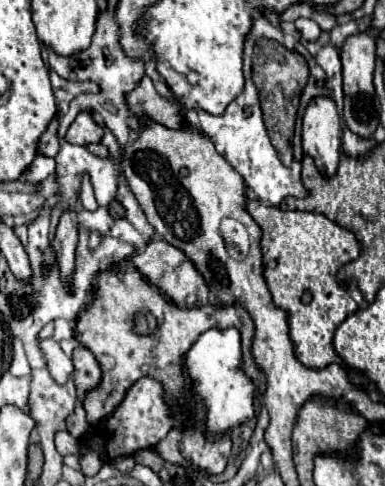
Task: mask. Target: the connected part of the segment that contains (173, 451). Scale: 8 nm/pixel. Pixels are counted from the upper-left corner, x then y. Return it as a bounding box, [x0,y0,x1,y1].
[153,426,197,470]

